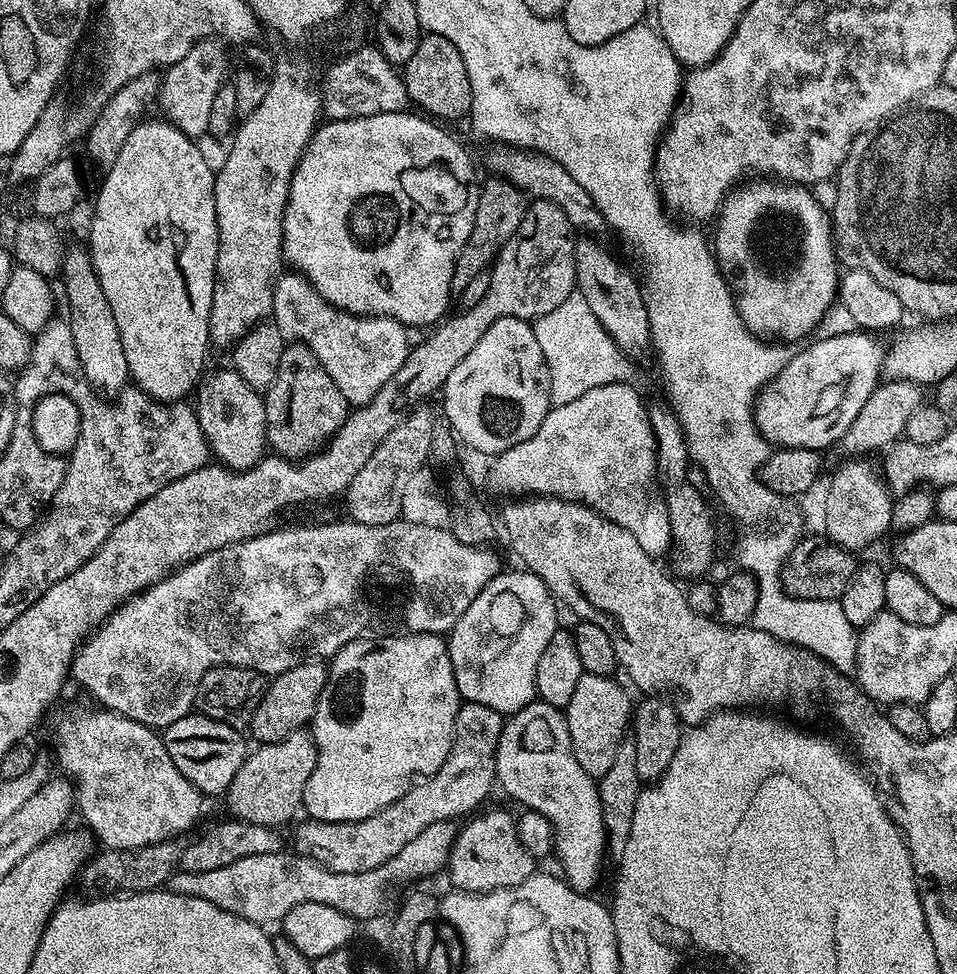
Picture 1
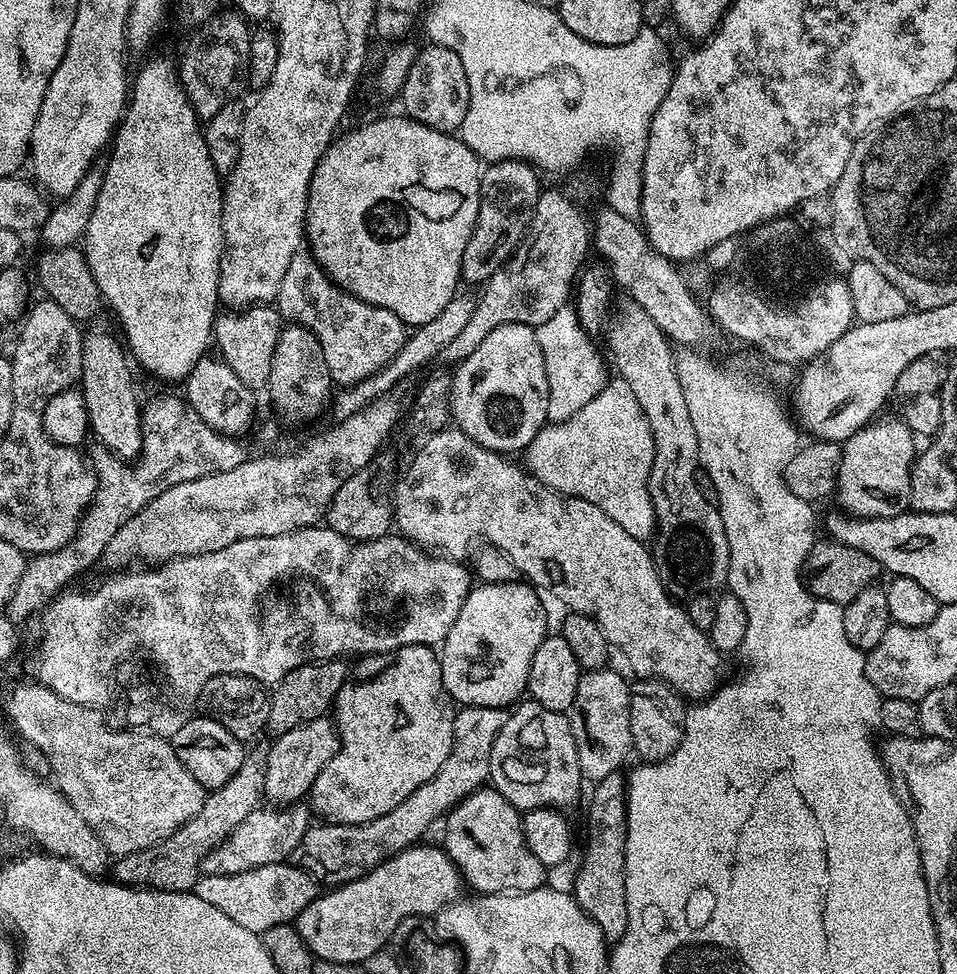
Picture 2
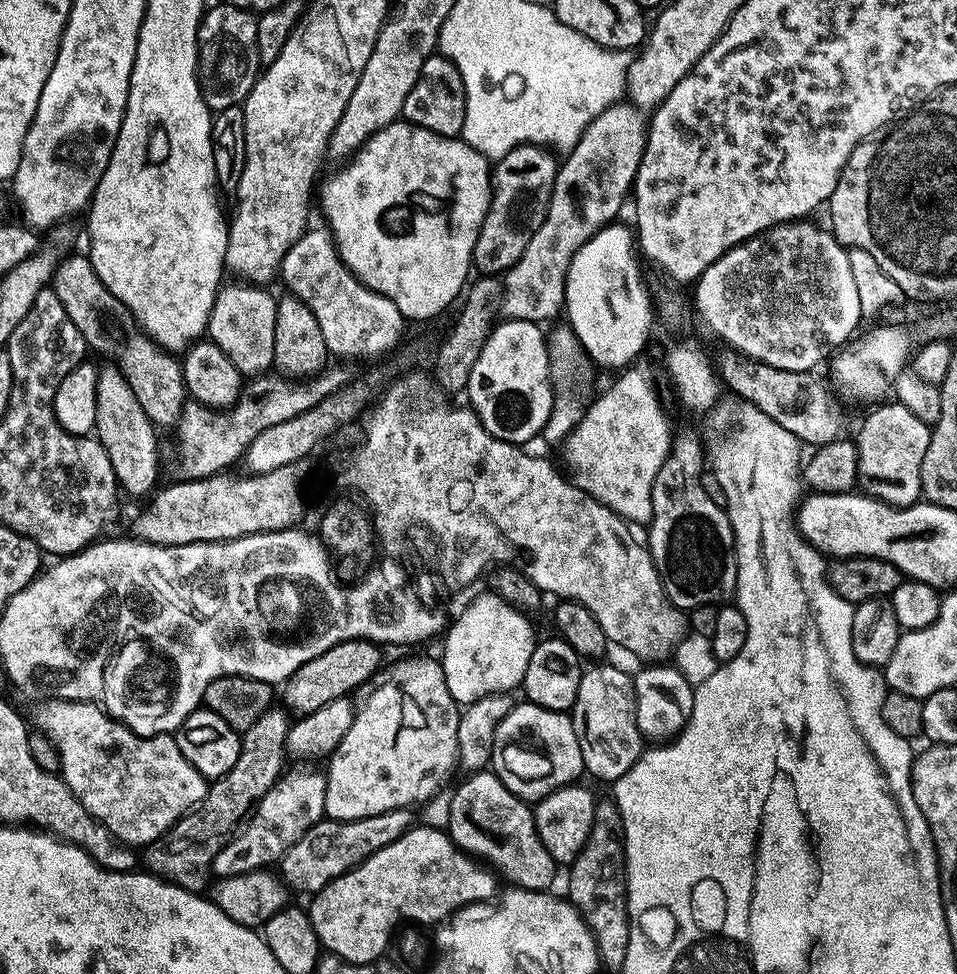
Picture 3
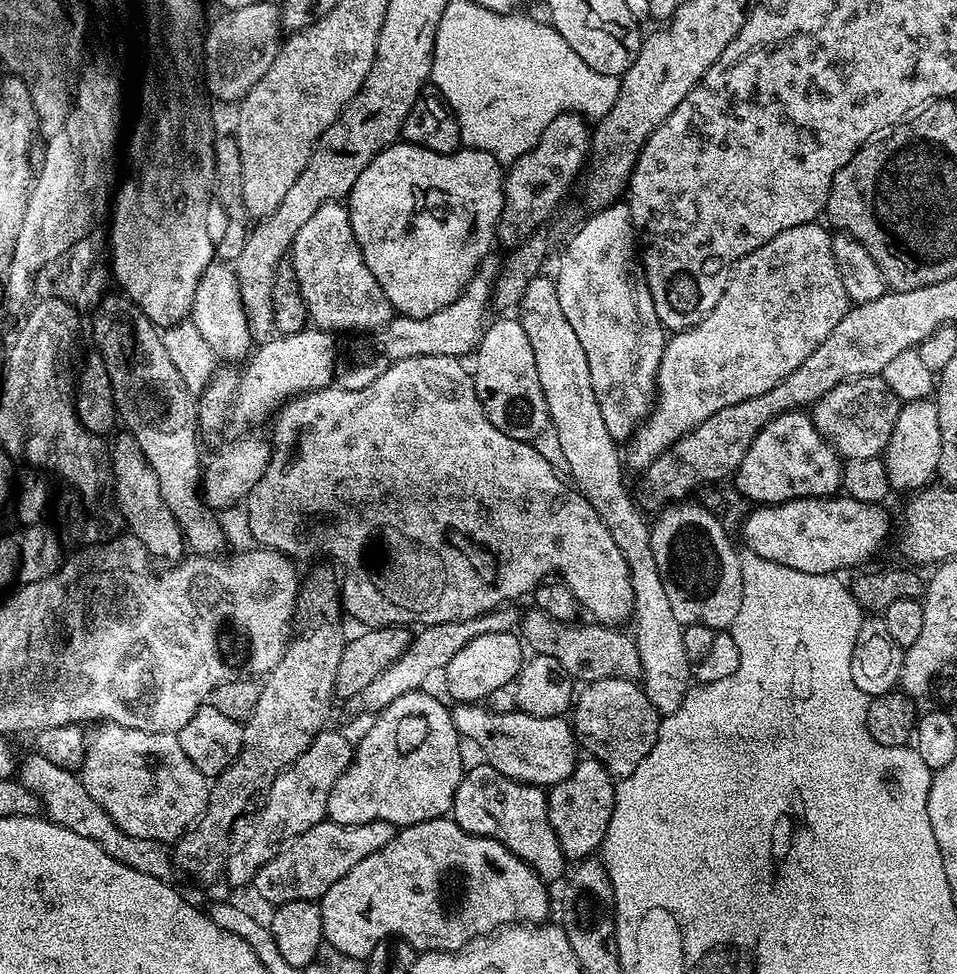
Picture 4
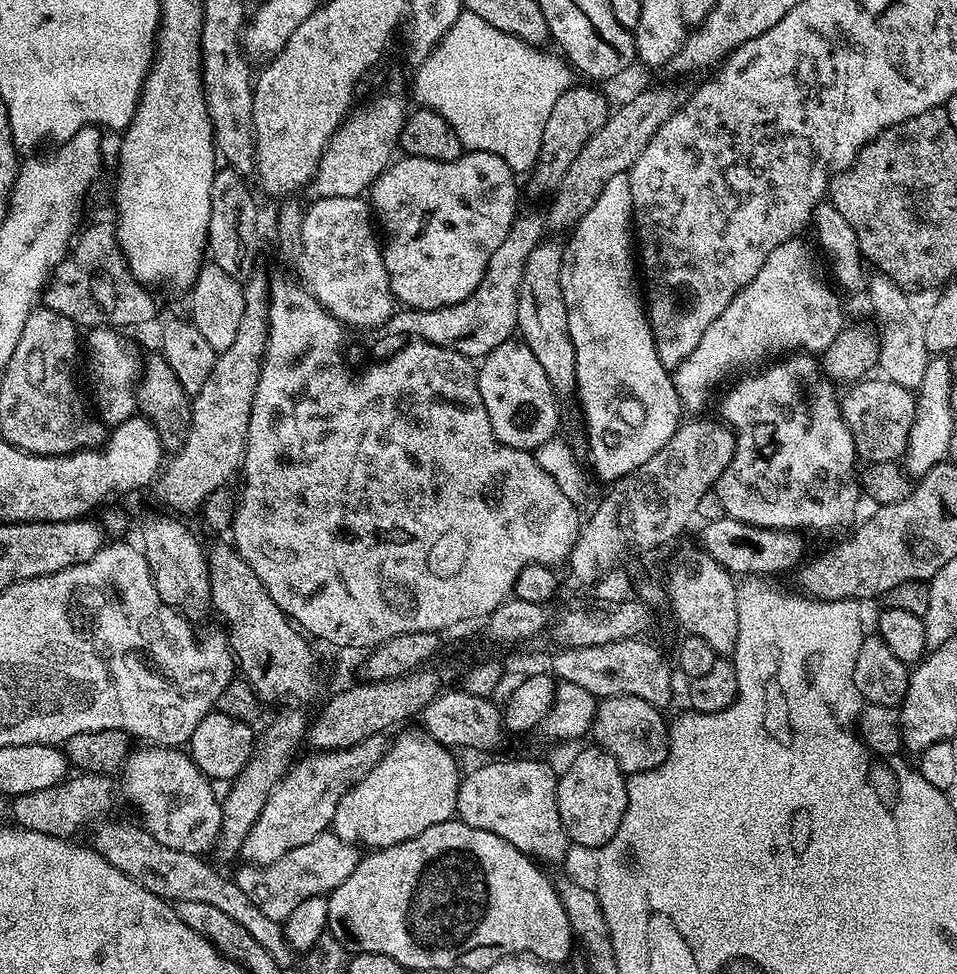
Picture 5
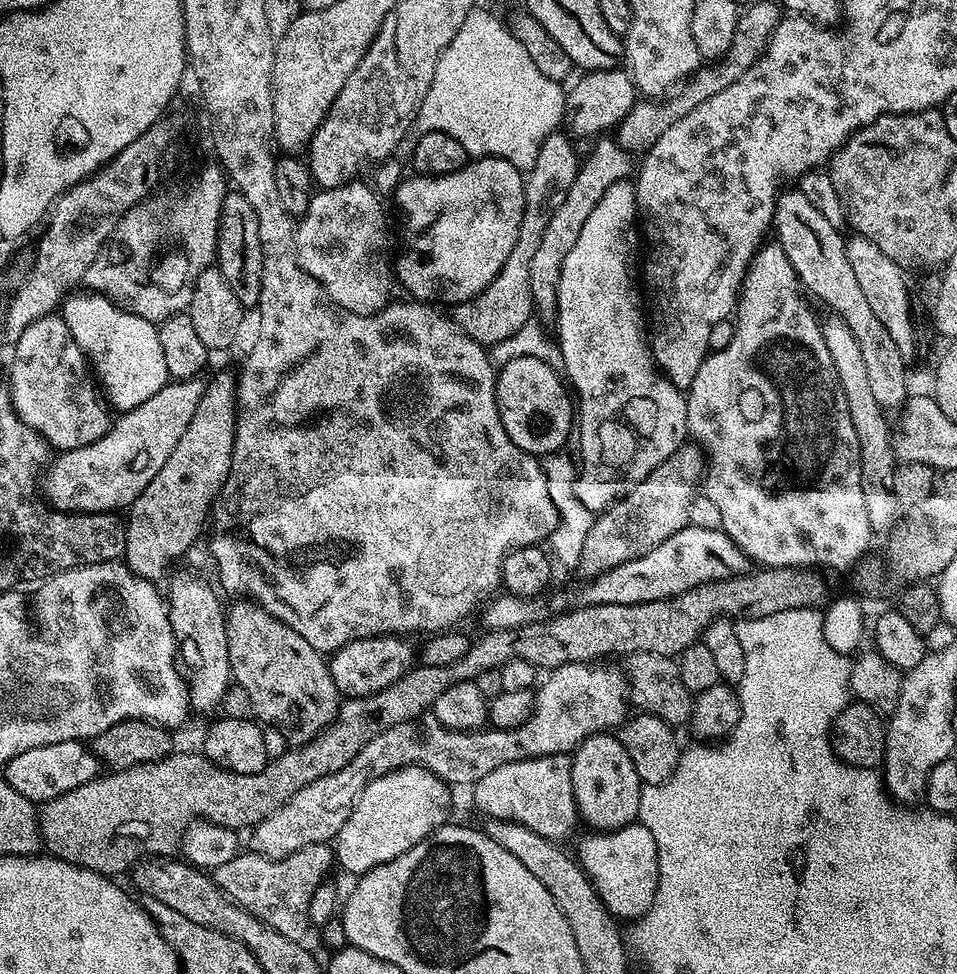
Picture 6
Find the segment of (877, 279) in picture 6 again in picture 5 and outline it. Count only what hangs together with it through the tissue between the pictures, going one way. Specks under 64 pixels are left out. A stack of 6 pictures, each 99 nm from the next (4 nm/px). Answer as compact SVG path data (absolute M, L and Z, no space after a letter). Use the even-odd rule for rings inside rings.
M876 274L866 284L868 304L885 320L884 333L879 333L880 359L878 368L883 379L894 382L898 386L909 390L919 389L922 377L926 375L926 366L930 353L924 337L924 326L921 317L912 313L912 304L908 301L909 293L900 288L890 277Z

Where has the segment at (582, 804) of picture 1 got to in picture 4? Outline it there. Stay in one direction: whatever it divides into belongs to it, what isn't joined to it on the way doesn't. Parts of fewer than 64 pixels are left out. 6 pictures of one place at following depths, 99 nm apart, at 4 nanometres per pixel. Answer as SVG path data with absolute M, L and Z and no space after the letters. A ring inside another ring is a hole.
M476 702L457 703L451 714L461 737L480 744L485 761L511 780L551 788L576 768L578 741L571 723L563 717L538 718L519 710L499 713Z

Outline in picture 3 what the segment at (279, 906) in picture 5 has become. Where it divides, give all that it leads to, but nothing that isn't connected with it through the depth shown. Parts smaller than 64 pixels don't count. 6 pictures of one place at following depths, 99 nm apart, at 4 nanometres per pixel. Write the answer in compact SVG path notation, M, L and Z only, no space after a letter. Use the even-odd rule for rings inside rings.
M401 810L376 814L361 820L321 820L279 861L278 869L284 875L283 883L288 883L296 892L321 892L331 880L357 868L366 858L382 850L382 846L393 844L402 833L408 831L413 823L412 815L411 811Z

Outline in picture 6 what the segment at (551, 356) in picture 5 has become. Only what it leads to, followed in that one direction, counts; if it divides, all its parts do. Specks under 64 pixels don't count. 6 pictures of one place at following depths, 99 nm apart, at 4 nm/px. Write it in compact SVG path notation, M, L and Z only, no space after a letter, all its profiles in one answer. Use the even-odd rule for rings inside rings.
M604 136L597 139L595 146L588 156L585 155L579 173L575 176L574 185L567 191L566 199L550 218L545 233L542 234L541 245L537 247L533 261L530 262L530 292L533 309L537 317L544 322L556 319L557 312L557 282L561 277L562 263L565 262L571 247L578 240L582 225L590 216L594 207L601 201L602 195L616 181L627 179L634 168L631 155L625 151L615 139Z

